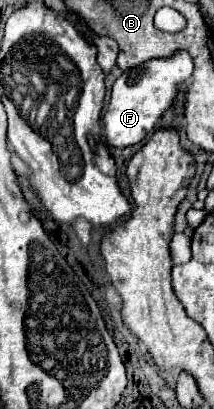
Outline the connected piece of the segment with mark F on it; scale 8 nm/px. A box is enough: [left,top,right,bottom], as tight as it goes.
[103,50,193,148]

